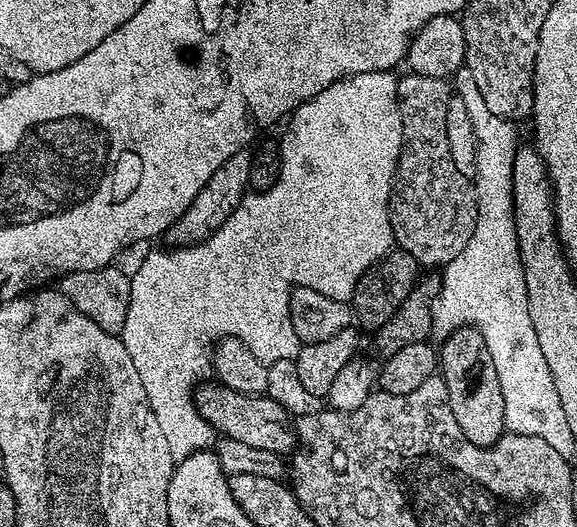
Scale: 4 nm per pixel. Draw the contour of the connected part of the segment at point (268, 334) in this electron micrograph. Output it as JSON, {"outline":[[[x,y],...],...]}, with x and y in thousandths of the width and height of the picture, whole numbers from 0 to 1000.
{"outline":[[[674,131],[603,142],[577,161],[570,161],[556,176],[549,176],[549,184],[542,184],[532,195],[523,195],[515,209],[504,213],[501,231],[496,235],[496,239],[499,237],[497,250],[492,252],[490,266],[482,266],[484,334],[466,361],[423,368],[411,397],[404,397],[404,404],[397,404],[393,417],[352,459],[310,465],[296,472],[303,476],[262,476],[243,495],[241,509],[225,516],[224,594],[217,594],[217,617],[210,630],[210,641],[217,662],[224,662],[224,679],[237,698],[237,710],[244,713],[244,732],[251,736],[251,753],[258,761],[265,791],[272,791],[272,808],[279,812],[279,824],[286,827],[286,839],[293,843],[293,860],[300,860],[300,867],[307,875],[343,856],[360,854],[376,833],[376,820],[369,814],[369,806],[362,806],[345,789],[345,778],[338,774],[334,755],[338,736],[360,717],[362,706],[367,702],[362,679],[362,660],[369,651],[366,636],[414,643],[432,662],[432,670],[438,670],[438,677],[458,693],[496,681],[511,683],[518,674],[522,653],[515,632],[508,632],[508,617],[501,602],[506,545],[534,545],[577,571],[601,575],[612,564],[619,533],[631,522],[633,510],[643,507],[659,488],[679,474],[685,459],[678,410],[671,398],[671,380],[678,374],[685,311],[692,307],[693,283],[698,279],[692,195],[686,192],[688,157],[690,144]]]}

